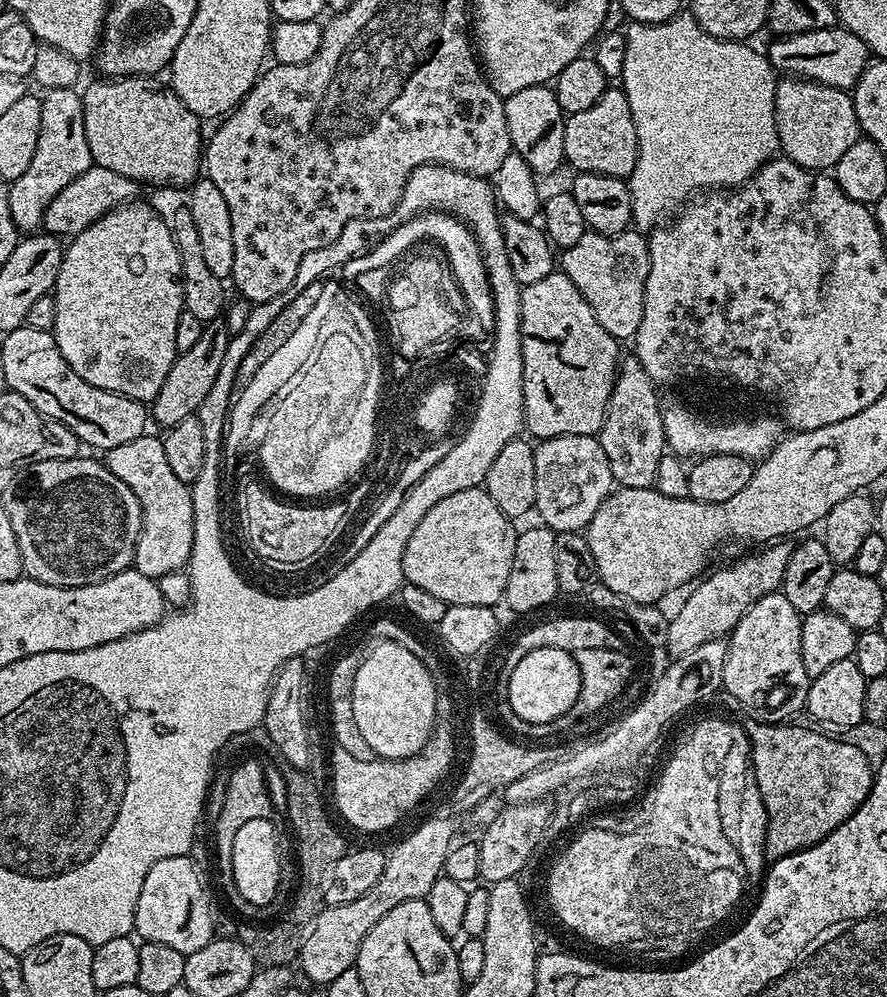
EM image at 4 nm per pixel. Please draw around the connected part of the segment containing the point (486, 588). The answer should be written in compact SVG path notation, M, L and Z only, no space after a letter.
M483 487L467 488L458 494L450 494L450 498L442 498L442 502L438 502L438 506L434 506L434 510L430 510L430 514L426 514L426 518L422 518L422 522L418 526L414 526L414 535L410 537L410 542L406 542L406 554L404 555L404 579L407 583L414 586L422 586L422 590L429 591L430 594L442 598L449 604L486 604L496 606L503 601L504 587L506 586L506 578L510 578L510 562L514 562L514 546L516 545L517 529L512 529L513 521L506 515L502 514L502 510L498 510L498 506L494 506L494 498L490 498L490 494Z

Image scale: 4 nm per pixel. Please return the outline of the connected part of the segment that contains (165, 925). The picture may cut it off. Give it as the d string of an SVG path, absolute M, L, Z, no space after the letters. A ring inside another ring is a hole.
M191 855L162 858L150 866L142 882L136 907L134 932L141 941L162 942L185 954L202 950L217 935L212 896L200 877L200 868Z

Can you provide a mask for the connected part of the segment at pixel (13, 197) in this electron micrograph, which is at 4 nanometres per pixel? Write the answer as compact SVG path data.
M75 87L49 88L43 93L40 105L42 106L42 126L38 130L38 146L34 149L34 158L30 161L26 174L22 174L22 178L8 184L10 214L14 218L17 229L24 234L35 233L44 223L46 206L50 206L50 202L58 198L58 190L70 186L70 182L74 182L78 174L86 174L86 170L93 165L90 146L86 142L83 95Z

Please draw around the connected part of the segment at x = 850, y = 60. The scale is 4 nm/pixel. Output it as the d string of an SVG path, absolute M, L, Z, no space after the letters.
M839 26L815 28L802 34L782 36L773 41L773 44L766 48L766 55L777 73L788 78L813 80L831 88L855 88L864 67L870 63L870 53L862 38Z

